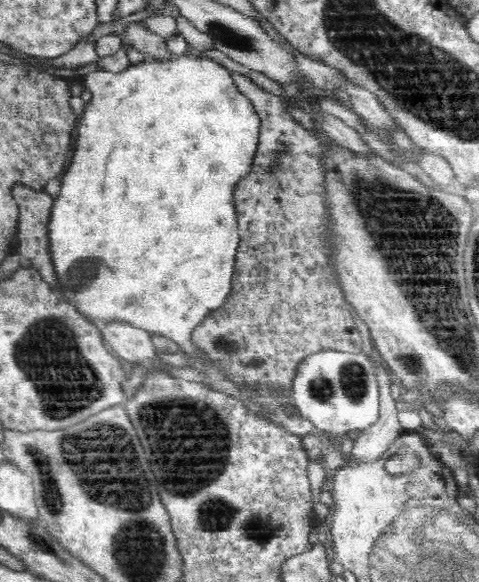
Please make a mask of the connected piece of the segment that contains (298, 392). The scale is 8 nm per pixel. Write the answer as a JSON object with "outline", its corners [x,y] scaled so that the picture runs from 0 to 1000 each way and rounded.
{"outline":[[[666,605],[637,619],[612,653],[612,699],[683,753],[739,751],[781,732],[795,711],[783,624],[760,607]]]}

